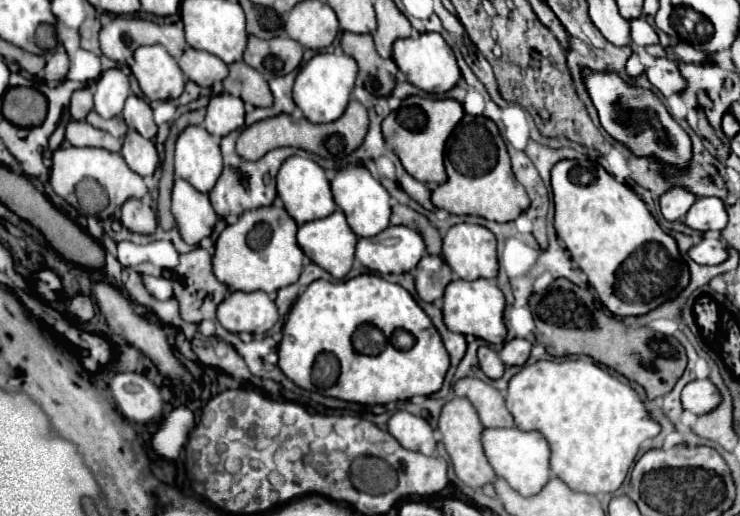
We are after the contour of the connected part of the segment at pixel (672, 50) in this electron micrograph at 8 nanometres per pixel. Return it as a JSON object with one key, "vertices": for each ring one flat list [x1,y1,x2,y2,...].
{"vertices":[[680,43,676,47,665,47,667,57,673,56,675,59,683,61,685,63,703,63,707,61,715,61,708,57,707,53,697,50,692,45,686,45,686,43]]}

